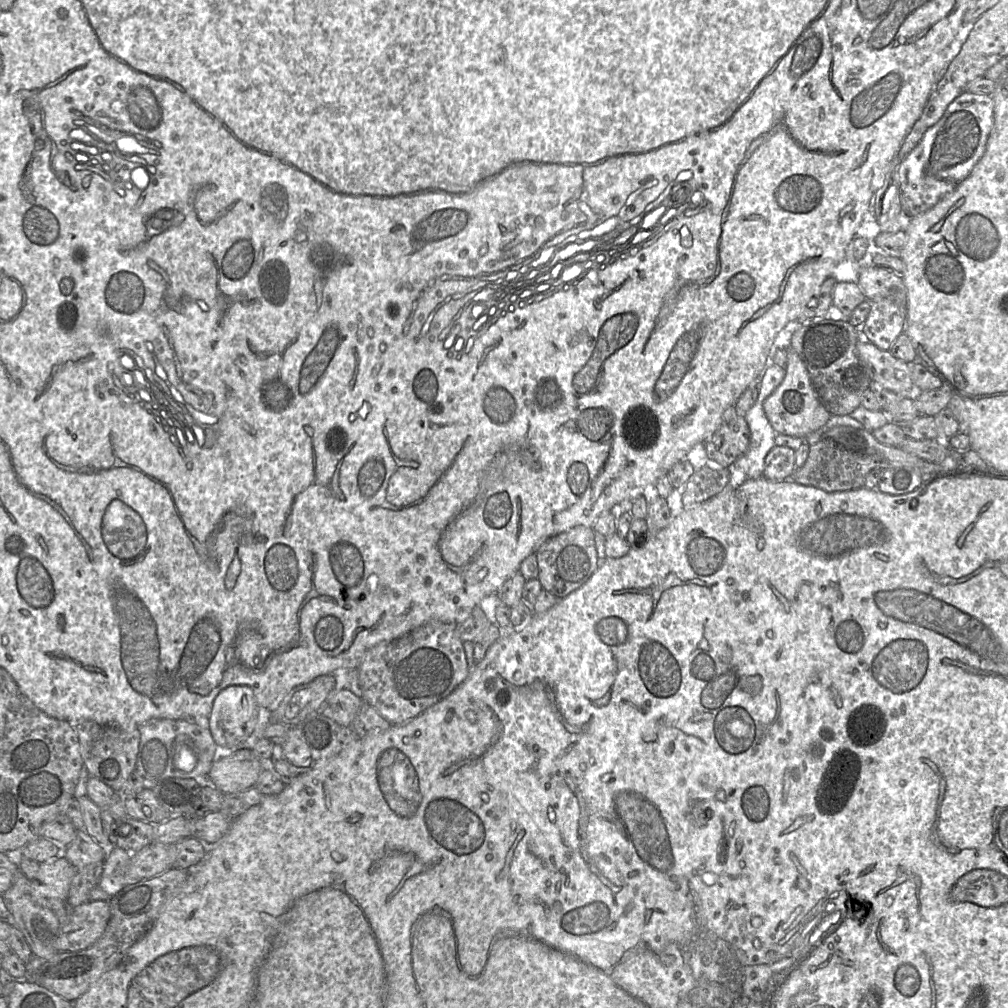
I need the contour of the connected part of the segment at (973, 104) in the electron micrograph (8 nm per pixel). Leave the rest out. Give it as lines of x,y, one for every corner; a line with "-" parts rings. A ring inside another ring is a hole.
962,92
947,107
945,113
923,135
917,146
899,165
899,187
904,213
915,217
932,207
952,192
975,168
983,157
994,125
994,102
985,94

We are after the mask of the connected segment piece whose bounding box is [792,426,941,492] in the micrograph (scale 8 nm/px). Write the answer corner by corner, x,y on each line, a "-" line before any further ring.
837,426
825,432
810,445
805,464
796,468
793,481
805,486
813,486
825,492
839,492
860,489
864,486
867,474
874,468
906,468
917,470
923,483
939,478
939,466
923,460
901,448
880,443
865,428
856,429
849,426

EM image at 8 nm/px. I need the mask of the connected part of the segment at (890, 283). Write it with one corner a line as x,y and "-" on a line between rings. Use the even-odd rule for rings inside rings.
863,265
860,269
858,285
866,300
887,298
896,303
901,310
907,311
907,289
902,275
894,270
875,265

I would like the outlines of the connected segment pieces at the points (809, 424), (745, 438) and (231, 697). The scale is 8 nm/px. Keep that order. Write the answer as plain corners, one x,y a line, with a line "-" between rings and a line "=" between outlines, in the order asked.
792,347
785,348
787,356
786,374
782,383
764,401
767,419
777,434
806,438
822,428
831,414
816,395
808,370
=
745,417
723,422
705,442
708,458
716,466
728,468
741,458
750,444
750,430
=
249,686
223,689
215,698
209,716
209,729
216,745
237,749
253,733
258,707

